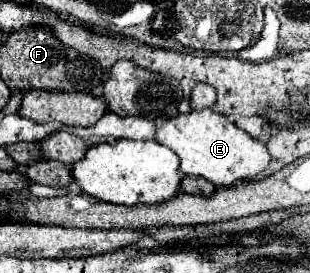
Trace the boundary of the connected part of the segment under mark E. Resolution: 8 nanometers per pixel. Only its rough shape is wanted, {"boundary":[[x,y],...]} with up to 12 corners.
{"boundary":[[212,109],[168,117],[154,139],[184,175],[230,187],[262,173],[266,145]]}

